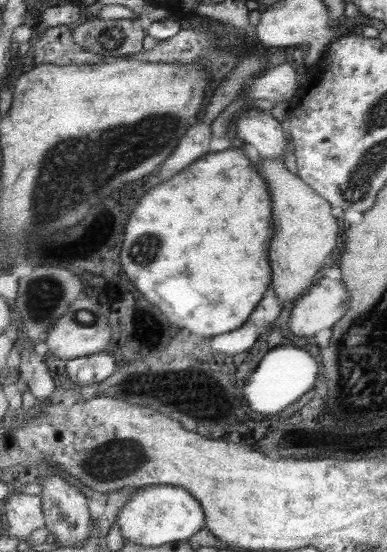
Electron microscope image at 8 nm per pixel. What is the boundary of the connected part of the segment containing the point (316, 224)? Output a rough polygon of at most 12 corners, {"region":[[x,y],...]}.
{"region":[[262,158],[276,234],[271,289],[295,301],[338,246],[329,199]]}

